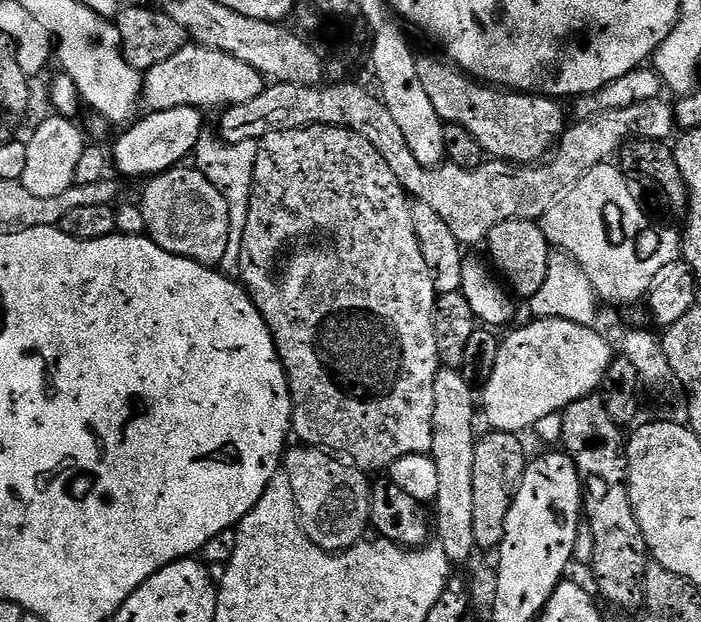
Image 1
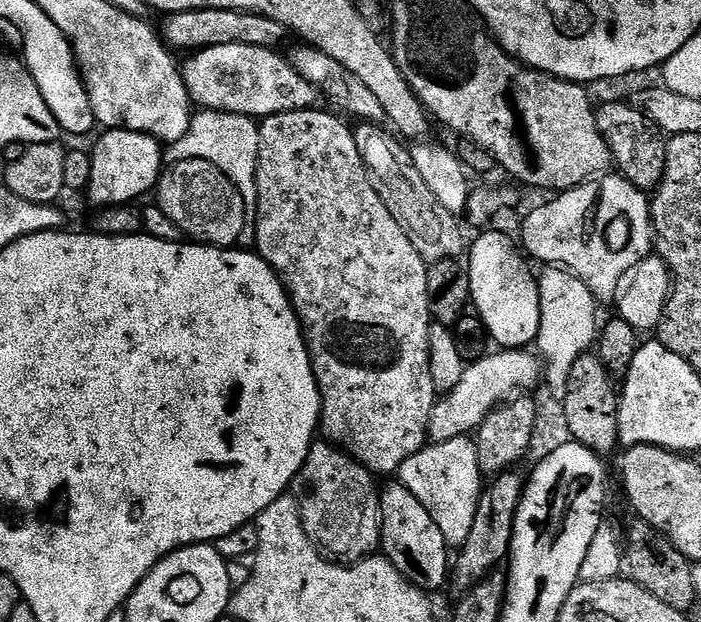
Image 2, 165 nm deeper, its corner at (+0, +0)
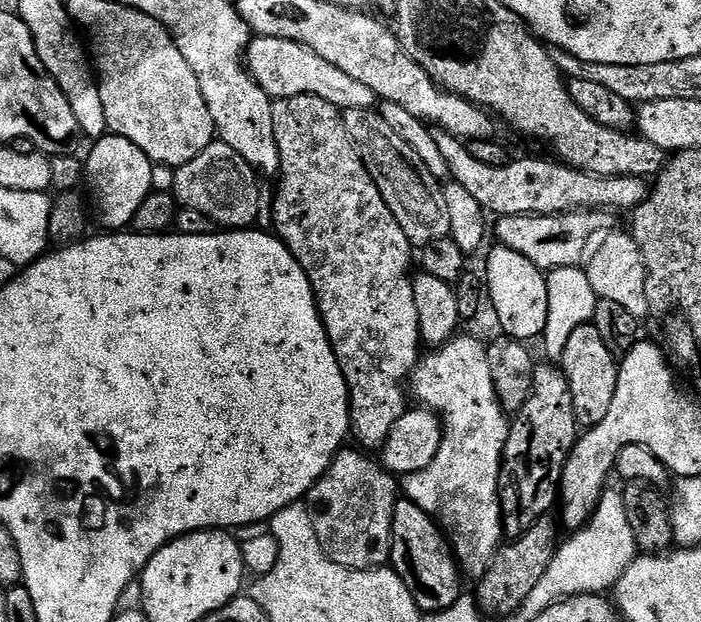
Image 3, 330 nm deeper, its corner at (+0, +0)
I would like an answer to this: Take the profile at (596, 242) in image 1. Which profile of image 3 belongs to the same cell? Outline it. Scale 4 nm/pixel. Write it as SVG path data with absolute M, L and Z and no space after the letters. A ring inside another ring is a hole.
M596 210L565 212L562 216L502 216L495 221L496 236L500 239L497 241L503 247L522 254L522 258L530 258L530 262L541 270L577 267L585 259L590 241L601 231L599 228L604 220L600 216L603 215Z

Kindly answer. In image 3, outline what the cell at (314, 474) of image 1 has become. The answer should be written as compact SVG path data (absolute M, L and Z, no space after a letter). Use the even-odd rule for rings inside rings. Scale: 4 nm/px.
M363 451L337 452L324 477L308 491L306 505L322 550L333 563L353 569L382 568L392 555L392 519L398 480Z

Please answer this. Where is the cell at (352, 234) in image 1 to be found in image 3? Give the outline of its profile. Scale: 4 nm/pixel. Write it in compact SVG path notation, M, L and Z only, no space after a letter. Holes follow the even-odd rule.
M295 96L289 100L278 100L272 106L272 122L274 124L274 142L278 148L278 158L280 159L280 170L278 181L280 185L276 188L276 197L272 200L272 224L275 235L279 236L280 241L287 246L290 254L302 266L306 278L312 287L312 293L316 299L316 308L320 311L320 320L324 324L324 329L328 335L328 340L332 344L332 349L338 360L338 366L346 380L348 387L348 409L352 411L352 430L351 435L356 436L356 440L361 449L372 450L368 448L383 449L386 438L390 430L394 430L394 422L402 418L406 410L404 404L404 392L406 396L406 385L409 383L412 371L422 359L422 341L420 339L420 327L418 326L418 306L414 306L414 290L412 289L413 273L408 272L408 267L414 264L414 248L408 243L406 234L402 226L398 226L398 218L390 214L390 206L382 198L378 186L374 186L374 178L366 170L350 134L346 134L344 117L341 109L336 108L330 102L322 98L313 96Z

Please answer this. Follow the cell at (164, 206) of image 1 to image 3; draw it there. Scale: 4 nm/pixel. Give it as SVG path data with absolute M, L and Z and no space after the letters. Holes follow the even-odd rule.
M213 139L212 144L206 146L202 154L198 154L198 158L190 158L190 162L175 169L173 176L176 177L172 180L170 192L180 208L196 210L198 214L204 214L211 220L213 225L224 230L248 230L255 225L252 223L260 212L260 188L256 185L258 173L255 168L248 165L246 158L242 158L242 154L238 154L238 150L226 146L220 139Z

